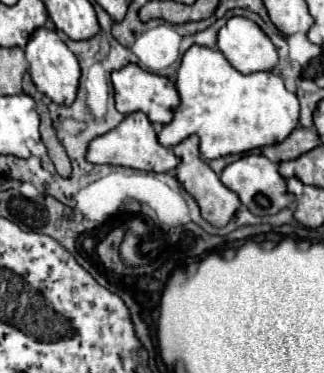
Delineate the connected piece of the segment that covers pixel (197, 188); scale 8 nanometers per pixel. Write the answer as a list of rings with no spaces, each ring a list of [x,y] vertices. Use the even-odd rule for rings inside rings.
[[[197,135],[187,137],[185,141],[181,141],[179,145],[173,147],[173,153],[181,159],[181,163],[177,165],[177,179],[183,185],[183,189],[197,201],[203,219],[209,221],[213,227],[225,227],[229,223],[229,219],[235,215],[235,211],[239,209],[241,201],[239,201],[237,193],[227,189],[219,181],[219,177],[213,173],[213,169],[199,157],[199,137]]]

